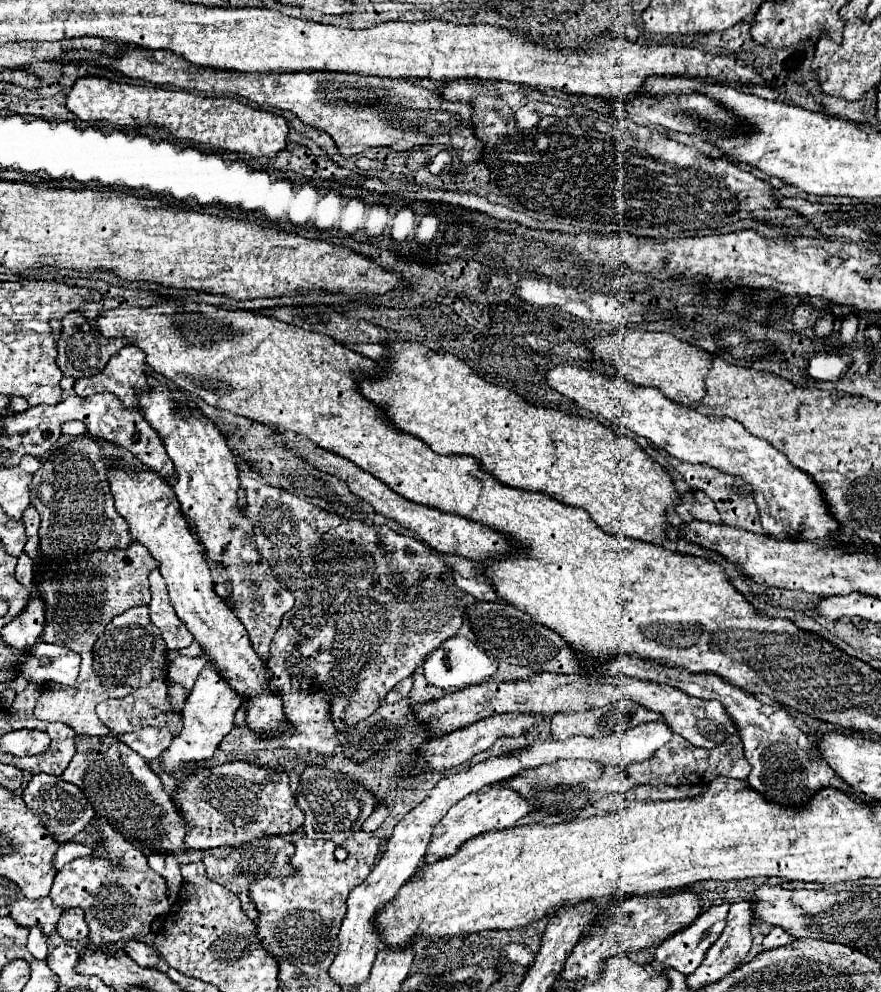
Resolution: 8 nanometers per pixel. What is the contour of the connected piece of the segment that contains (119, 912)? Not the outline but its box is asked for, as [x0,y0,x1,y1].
[50,818,170,946]

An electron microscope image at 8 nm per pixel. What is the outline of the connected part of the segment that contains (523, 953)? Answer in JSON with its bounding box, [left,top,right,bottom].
[504,942,536,968]

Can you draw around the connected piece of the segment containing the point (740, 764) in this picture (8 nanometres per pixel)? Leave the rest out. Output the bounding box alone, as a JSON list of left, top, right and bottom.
[632,734,750,786]

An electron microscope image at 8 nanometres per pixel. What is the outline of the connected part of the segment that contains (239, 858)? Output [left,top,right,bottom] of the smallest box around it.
[204,836,294,920]

